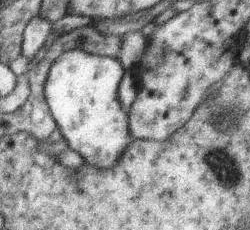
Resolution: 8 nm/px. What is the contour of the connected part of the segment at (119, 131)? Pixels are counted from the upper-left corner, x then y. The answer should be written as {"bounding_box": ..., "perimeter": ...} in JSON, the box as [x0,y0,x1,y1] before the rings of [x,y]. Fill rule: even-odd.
{"bounding_box":[45,50,133,169],"perimeter":[[[68,50],[50,68],[45,100],[68,147],[96,169],[114,167],[133,137],[125,105],[119,100],[119,83],[125,69],[117,58]]]}

